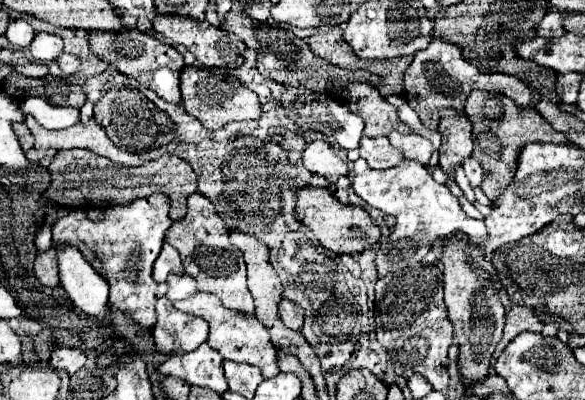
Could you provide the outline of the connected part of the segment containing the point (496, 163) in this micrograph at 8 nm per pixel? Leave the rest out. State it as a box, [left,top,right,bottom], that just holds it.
[465,91,569,199]

